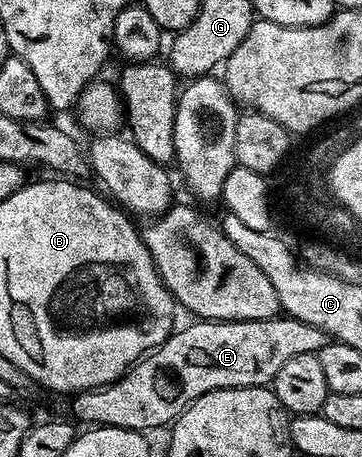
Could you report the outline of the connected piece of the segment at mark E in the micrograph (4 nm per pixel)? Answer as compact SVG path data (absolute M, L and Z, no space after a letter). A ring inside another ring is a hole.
M290 317L191 322L195 323L172 330L160 347L144 355L117 381L72 394L74 418L80 424L87 423L83 425L151 433L154 427L166 428L174 423L197 397L210 391L274 384L285 361L316 354L329 342L329 336L321 329Z

